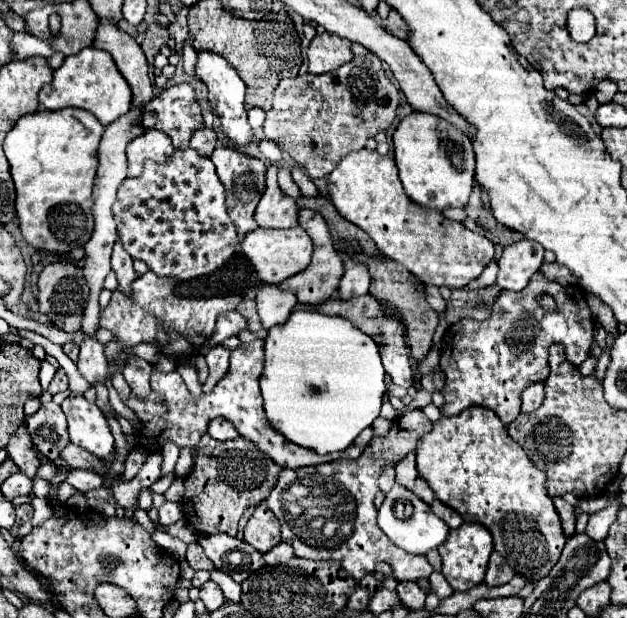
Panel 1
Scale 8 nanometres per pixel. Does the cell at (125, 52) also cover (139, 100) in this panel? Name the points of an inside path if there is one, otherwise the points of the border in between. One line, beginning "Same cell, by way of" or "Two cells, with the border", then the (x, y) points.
Same cell, by way of (136, 76)

